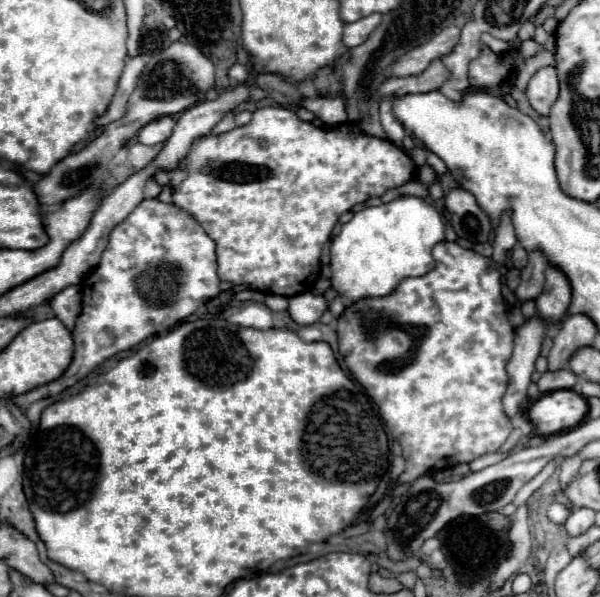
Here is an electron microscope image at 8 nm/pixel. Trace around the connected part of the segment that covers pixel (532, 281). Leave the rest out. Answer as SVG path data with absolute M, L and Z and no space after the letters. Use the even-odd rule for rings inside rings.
M538 251L530 253L528 265L522 269L522 283L516 289L516 297L520 303L536 299L542 293L544 271L546 271L546 259L542 257L542 253L538 253Z

